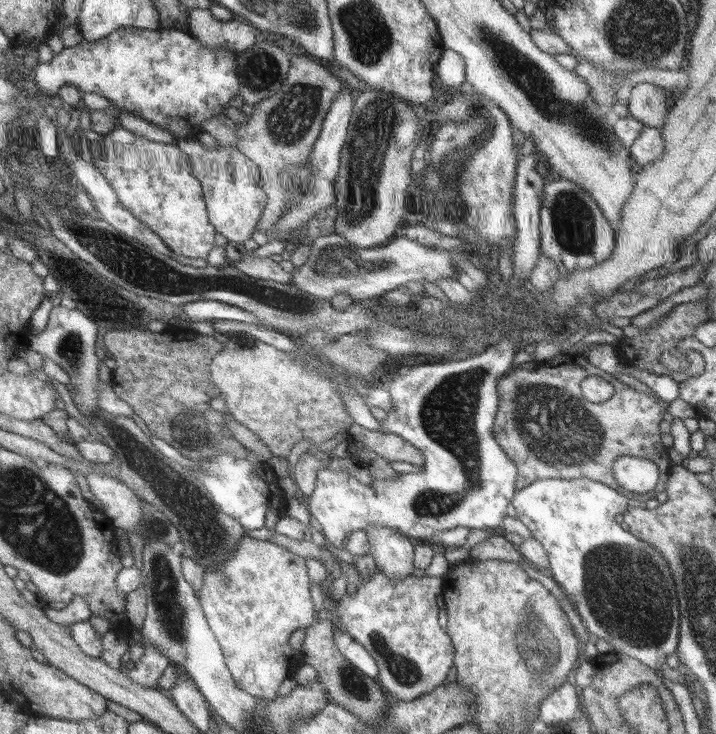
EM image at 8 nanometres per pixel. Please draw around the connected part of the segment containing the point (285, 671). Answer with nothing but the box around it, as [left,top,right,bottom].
[197,535,314,700]

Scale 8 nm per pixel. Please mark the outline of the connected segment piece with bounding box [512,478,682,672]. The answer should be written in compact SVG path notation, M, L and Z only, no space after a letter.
M548 478L533 482L531 485L516 490L512 504L516 509L515 517L532 530L532 537L539 540L540 544L548 552L548 564L550 564L548 574L562 588L569 600L572 601L587 631L596 635L598 639L605 640L609 645L614 647L615 654L623 653L623 655L630 656L638 660L641 664L658 672L656 668L659 667L656 667L656 664L664 662L666 656L672 654L676 650L676 644L679 644L678 622L680 622L680 618L682 617L680 610L678 610L679 595L676 594L676 584L675 579L672 578L672 570L668 567L668 561L662 557L662 553L656 551L652 545L648 545L648 543L642 541L636 535L633 535L631 531L620 528L620 524L614 520L614 514L620 514L620 506L626 506L624 504L624 496L618 494L616 489L608 486L606 483L590 482L588 478L572 478L572 480Z

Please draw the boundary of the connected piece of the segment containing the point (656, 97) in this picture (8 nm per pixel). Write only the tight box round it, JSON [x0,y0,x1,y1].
[628,83,669,128]

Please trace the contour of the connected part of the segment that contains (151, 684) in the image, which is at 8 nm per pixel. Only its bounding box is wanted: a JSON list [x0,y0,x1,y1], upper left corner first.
[128,641,170,688]

